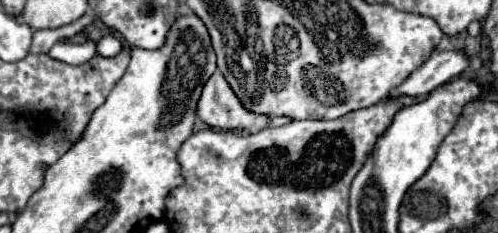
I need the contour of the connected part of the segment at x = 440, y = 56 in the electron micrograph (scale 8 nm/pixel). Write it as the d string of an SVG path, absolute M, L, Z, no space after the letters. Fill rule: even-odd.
M433 50L431 56L417 68L401 86L397 86L385 100L401 98L401 96L425 96L437 86L449 82L451 78L463 74L469 66L469 56L459 50Z

